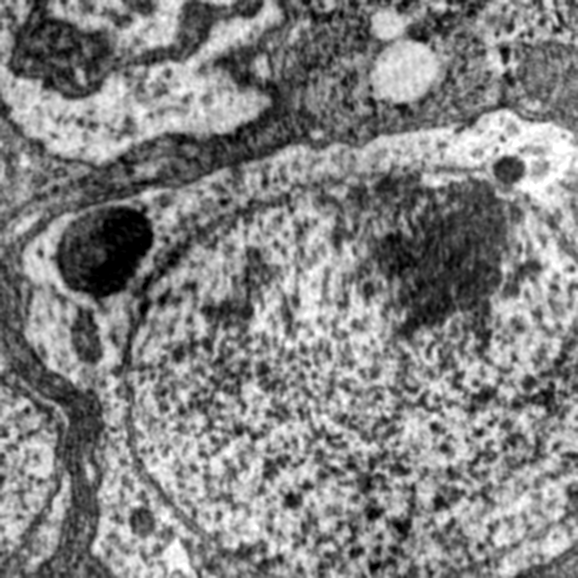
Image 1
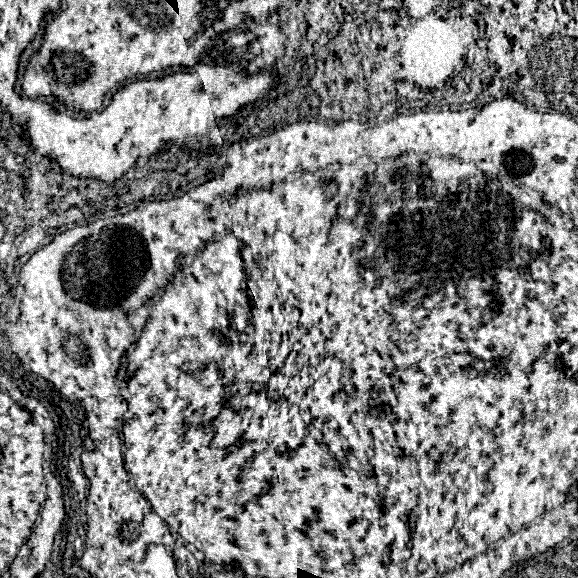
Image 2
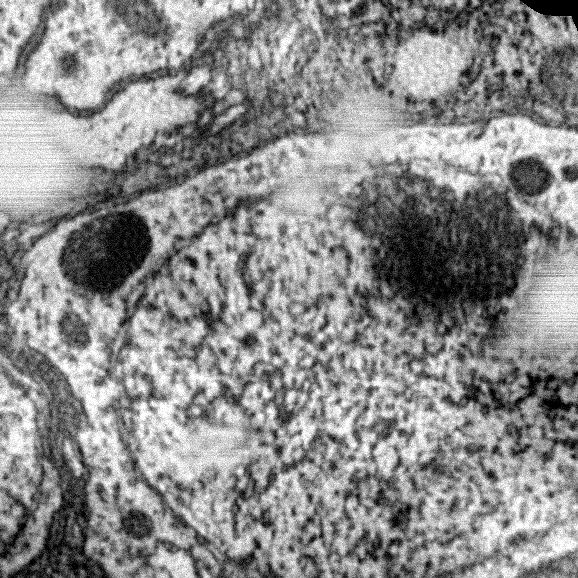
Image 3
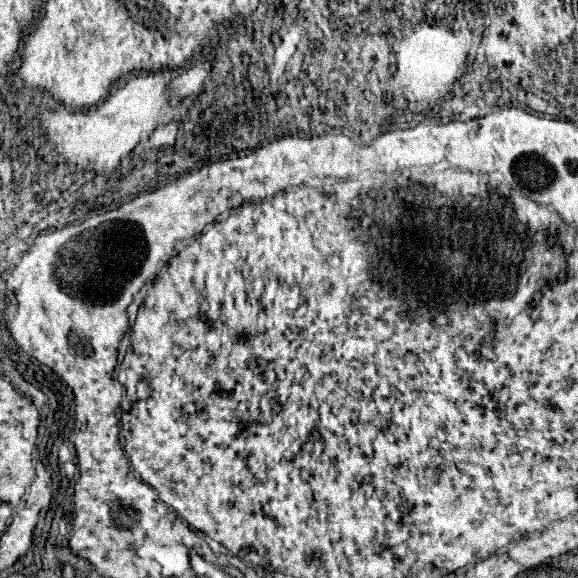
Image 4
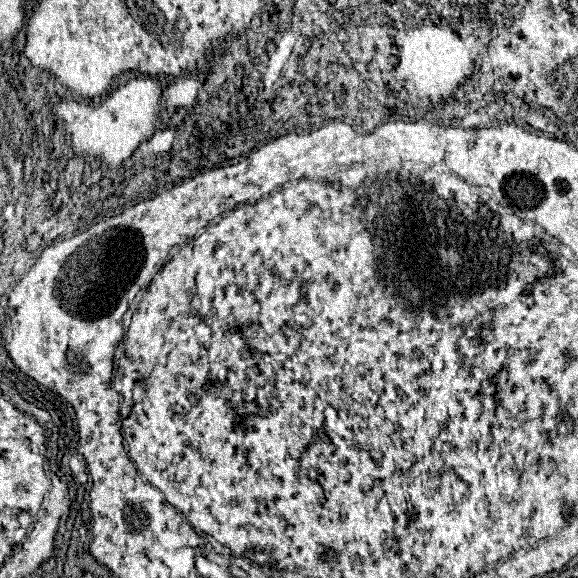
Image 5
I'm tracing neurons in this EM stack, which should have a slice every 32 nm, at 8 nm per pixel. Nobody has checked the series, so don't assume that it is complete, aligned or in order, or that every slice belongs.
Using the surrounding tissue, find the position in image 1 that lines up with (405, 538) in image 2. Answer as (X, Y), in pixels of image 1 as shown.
(394, 540)

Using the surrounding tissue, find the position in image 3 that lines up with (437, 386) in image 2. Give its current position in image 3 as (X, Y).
(441, 410)

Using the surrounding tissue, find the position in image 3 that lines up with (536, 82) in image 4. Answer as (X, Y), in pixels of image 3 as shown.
(545, 91)

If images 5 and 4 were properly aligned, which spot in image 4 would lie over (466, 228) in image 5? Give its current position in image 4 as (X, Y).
(475, 222)

